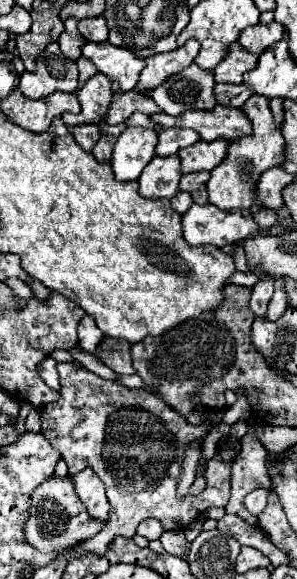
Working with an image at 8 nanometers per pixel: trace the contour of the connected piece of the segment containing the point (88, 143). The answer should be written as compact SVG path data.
M87 125L87 127L73 127L71 133L73 133L75 141L77 141L85 151L91 151L91 149L95 147L95 143L99 141L99 137L101 137L101 131L99 131L97 125L93 125L93 127L89 127L89 125Z

